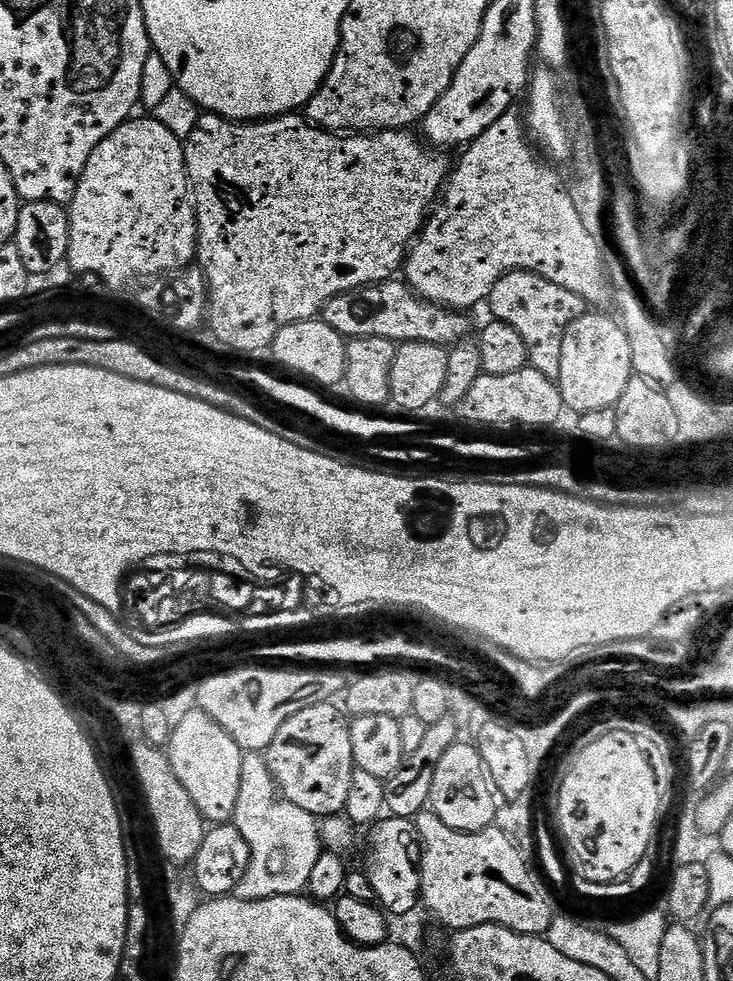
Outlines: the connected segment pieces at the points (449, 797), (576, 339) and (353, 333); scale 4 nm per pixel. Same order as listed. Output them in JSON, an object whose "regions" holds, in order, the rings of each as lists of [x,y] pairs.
{"regions":[[[[457,742],[446,750],[438,770],[434,774],[434,786],[430,786],[428,803],[430,811],[446,826],[459,832],[481,832],[493,827],[498,820],[498,793],[494,778],[488,773],[486,762],[479,753],[475,743]]],[[[588,310],[568,327],[566,338],[562,338],[562,370],[558,383],[569,413],[615,408],[633,375],[630,338],[615,315],[607,316],[604,310]]],[[[393,278],[380,284],[367,284],[364,288],[355,288],[338,294],[324,303],[322,319],[327,322],[339,336],[345,338],[386,338],[396,345],[406,342],[430,342],[451,346],[469,335],[467,315],[459,311],[443,308],[440,304],[431,304],[423,296],[416,295],[403,279]]]]}

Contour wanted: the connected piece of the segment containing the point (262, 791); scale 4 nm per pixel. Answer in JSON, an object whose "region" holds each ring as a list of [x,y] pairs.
{"region":[[[245,755],[242,762],[242,786],[234,823],[250,846],[250,866],[246,878],[238,882],[237,900],[265,900],[275,896],[298,896],[307,889],[314,862],[318,862],[322,845],[317,817],[294,806],[280,792],[263,755]]]}

